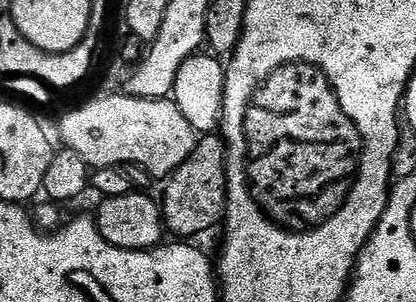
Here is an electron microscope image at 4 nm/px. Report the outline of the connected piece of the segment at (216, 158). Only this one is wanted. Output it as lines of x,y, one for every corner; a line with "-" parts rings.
221,133
203,134
197,139
190,159
184,163
176,173
170,175
165,183
166,195
160,198
164,226
182,240
194,240
197,234
210,230
214,225
221,223
226,217
228,203
228,173
226,156
226,139

